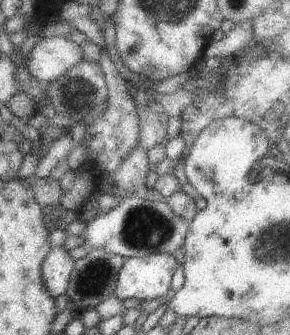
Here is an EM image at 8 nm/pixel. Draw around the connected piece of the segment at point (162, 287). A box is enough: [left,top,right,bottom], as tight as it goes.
[113,253,178,302]

